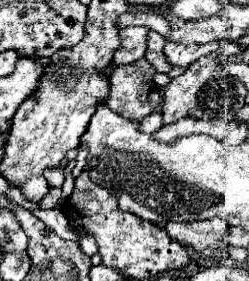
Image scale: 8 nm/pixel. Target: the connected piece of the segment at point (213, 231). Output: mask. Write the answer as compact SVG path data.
M221 218L199 220L199 222L167 222L165 230L177 242L193 248L195 252L213 252L213 256L227 256L225 230L227 224Z

